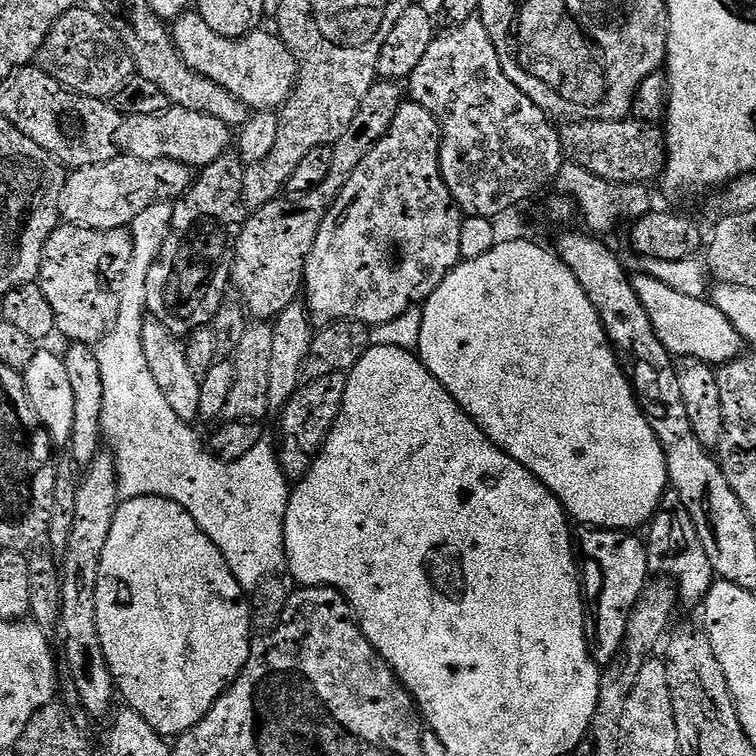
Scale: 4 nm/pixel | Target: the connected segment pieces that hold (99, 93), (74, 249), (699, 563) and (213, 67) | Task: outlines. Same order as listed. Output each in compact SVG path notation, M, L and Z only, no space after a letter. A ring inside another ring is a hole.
M71 8L50 30L40 48L39 67L49 72L59 84L83 96L99 100L115 97L134 76L132 57L121 42L120 36L98 14L89 8Z
M61 226L50 234L44 247L44 265L40 267L39 285L50 306L54 306L56 332L64 335L68 342L95 346L110 334L114 322L118 322L120 291L126 274L130 270L132 256L132 234L128 228L94 230Z
M665 492L660 507L656 509L655 516L647 529L646 547L648 549L648 566L657 577L671 578L676 581L681 597L688 600L703 601L715 583L716 575L710 566L710 558L706 550L702 550L702 542L698 538L698 530L682 502L675 492ZM652 528L652 529L651 529ZM649 531L649 532L648 532Z
M196 10L183 12L171 25L170 31L178 46L178 54L182 54L190 70L210 78L210 82L218 82L218 86L230 90L234 98L257 113L283 108L298 87L294 54L290 54L275 31L257 30L231 40L210 30Z

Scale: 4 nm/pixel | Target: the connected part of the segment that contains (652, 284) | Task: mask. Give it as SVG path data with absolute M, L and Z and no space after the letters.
M645 274L632 276L632 285L654 326L654 334L674 358L693 356L713 366L723 366L745 351L746 343L729 318L722 314L711 299L690 297L672 290L658 278Z

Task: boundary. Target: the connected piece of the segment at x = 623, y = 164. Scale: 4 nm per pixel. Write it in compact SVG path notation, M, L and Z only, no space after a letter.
M629 118L626 120L573 120L559 129L560 150L569 161L584 167L590 174L616 184L647 185L664 170L668 157L668 147L664 145L664 132L655 124L644 124L642 121Z

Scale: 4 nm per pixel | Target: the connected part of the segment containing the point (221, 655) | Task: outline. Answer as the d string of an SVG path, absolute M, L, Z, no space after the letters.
M139 496L133 500L124 500L114 516L98 570L97 628L102 650L105 652L105 660L115 680L115 687L121 697L124 695L123 703L133 708L142 718L146 718L146 722L154 726L156 733L165 738L179 738L189 732L195 724L202 722L202 718L207 716L217 698L222 696L224 691L240 677L240 672L250 658L254 643L252 606L249 597L242 594L240 583L234 578L226 558L181 504L161 496Z

